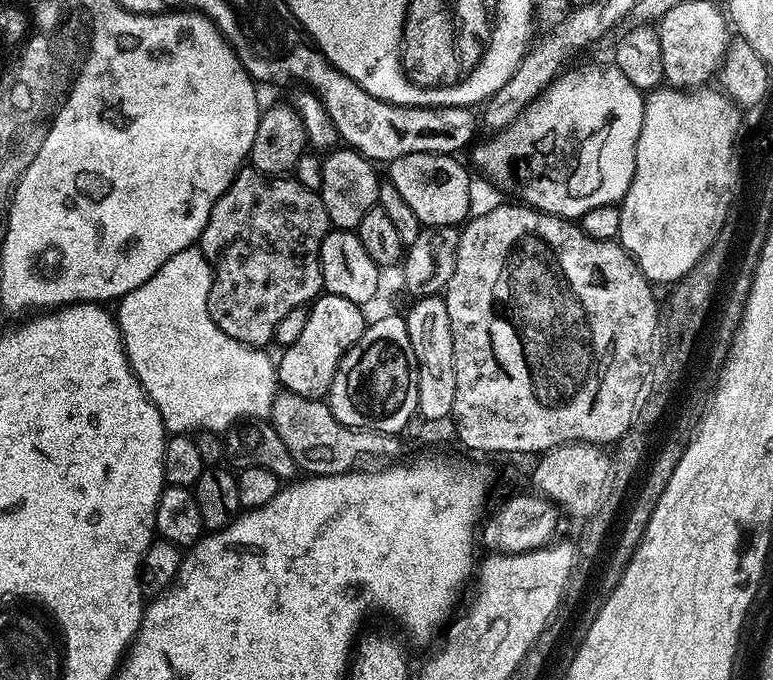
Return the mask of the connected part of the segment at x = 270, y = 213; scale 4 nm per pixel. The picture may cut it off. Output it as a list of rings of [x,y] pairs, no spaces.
[[[251,166],[241,168],[232,185],[216,200],[198,247],[212,266],[212,285],[208,295],[210,318],[230,338],[263,349],[272,344],[278,322],[290,310],[311,305],[324,288],[320,269],[320,247],[330,231],[326,206],[319,192],[302,186],[287,175],[264,175]]]

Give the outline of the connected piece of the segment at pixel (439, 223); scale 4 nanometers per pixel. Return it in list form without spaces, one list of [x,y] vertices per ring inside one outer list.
[[[423,152],[422,154],[406,154],[387,165],[387,179],[392,182],[399,194],[402,194],[402,198],[406,200],[407,205],[417,215],[421,225],[446,228],[463,225],[469,219],[468,207],[472,204],[472,184],[468,181],[467,170],[456,160],[459,159],[452,154]]]

